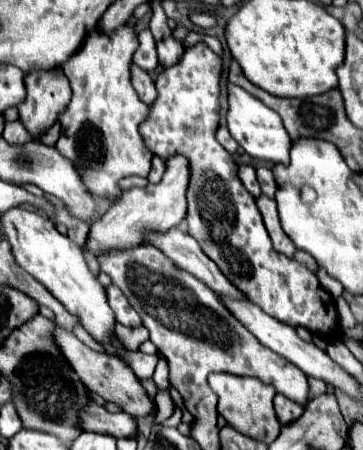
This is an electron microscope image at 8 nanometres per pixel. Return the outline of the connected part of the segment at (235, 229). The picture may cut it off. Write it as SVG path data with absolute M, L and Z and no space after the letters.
M203 42L185 48L181 60L171 68L161 68L155 80L159 96L149 106L145 122L139 126L145 146L163 160L177 154L187 158L191 172L187 186L189 234L199 240L203 252L223 268L225 276L233 284L239 284L239 288L251 296L251 302L273 318L293 326L301 324L313 334L335 336L339 318L335 302L331 308L331 294L303 264L275 252L263 228L255 196L239 182L239 166L215 140L221 110L221 72L221 58Z

